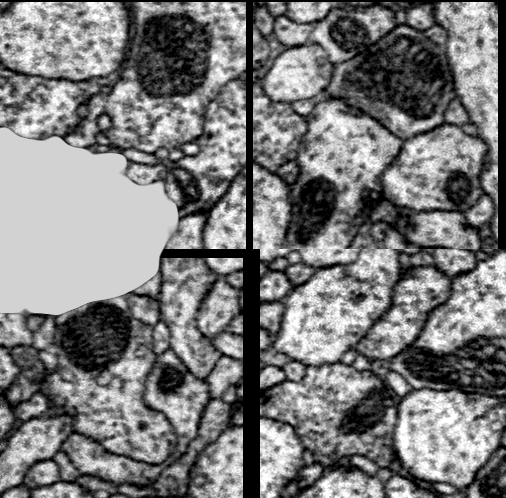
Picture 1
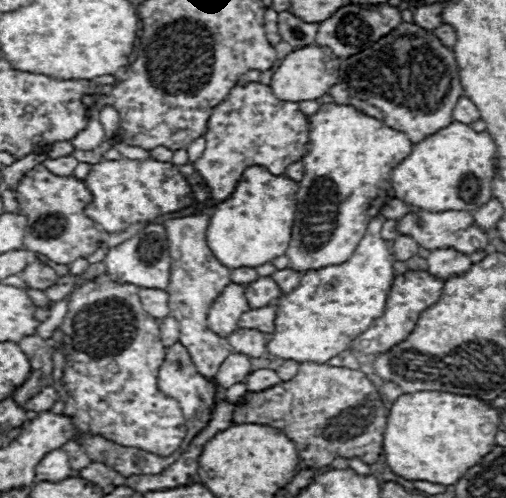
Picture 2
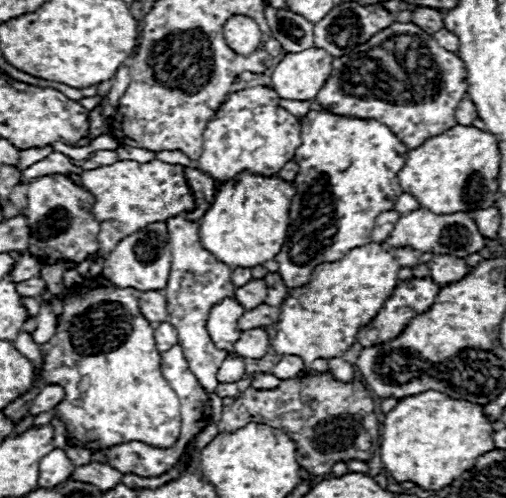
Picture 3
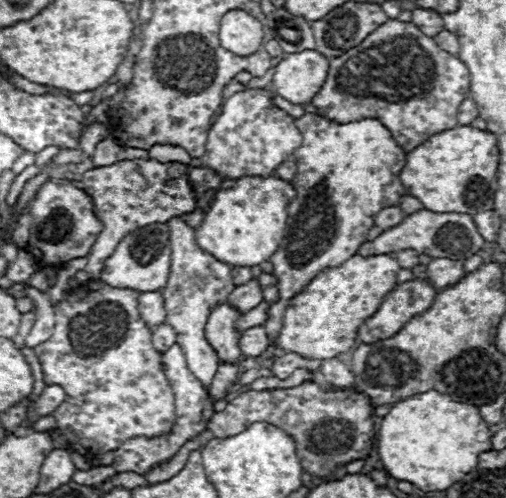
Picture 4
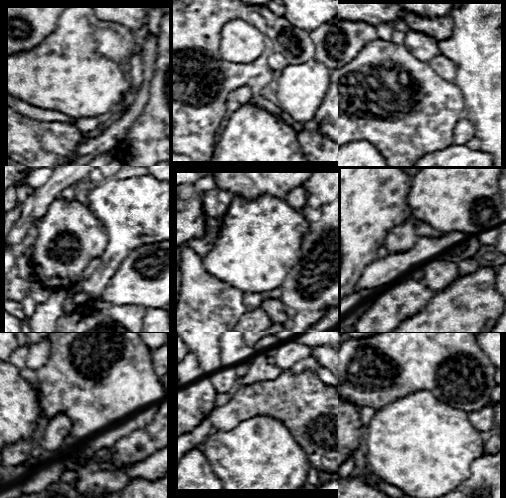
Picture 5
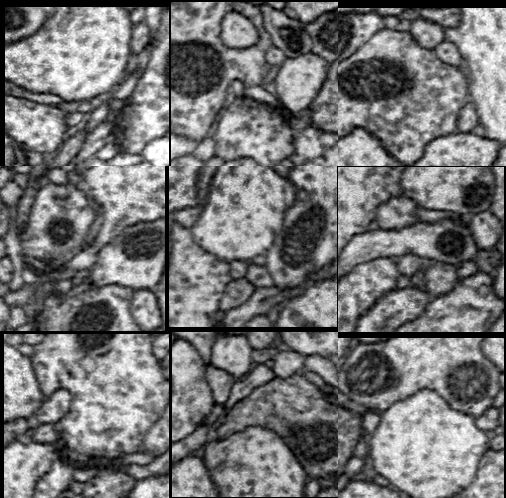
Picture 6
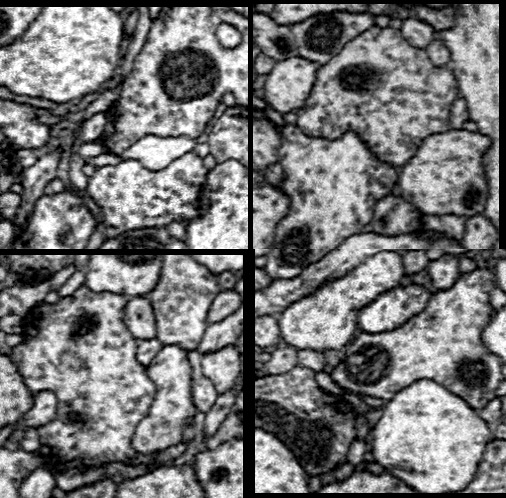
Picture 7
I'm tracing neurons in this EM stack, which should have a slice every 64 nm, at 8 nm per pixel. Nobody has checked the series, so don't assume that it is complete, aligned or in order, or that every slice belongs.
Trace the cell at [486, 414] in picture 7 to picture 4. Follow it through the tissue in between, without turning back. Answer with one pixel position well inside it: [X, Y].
[492, 413]

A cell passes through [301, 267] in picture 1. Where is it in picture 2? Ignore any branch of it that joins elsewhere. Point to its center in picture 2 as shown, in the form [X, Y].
[288, 279]

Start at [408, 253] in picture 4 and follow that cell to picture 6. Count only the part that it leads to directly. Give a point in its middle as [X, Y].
[409, 264]

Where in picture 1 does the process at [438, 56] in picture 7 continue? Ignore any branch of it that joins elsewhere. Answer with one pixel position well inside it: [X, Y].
[438, 35]

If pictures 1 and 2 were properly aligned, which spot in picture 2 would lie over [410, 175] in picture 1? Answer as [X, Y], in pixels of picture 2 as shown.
[418, 173]

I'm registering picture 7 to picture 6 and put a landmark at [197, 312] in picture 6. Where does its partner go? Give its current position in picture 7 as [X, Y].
[188, 322]

